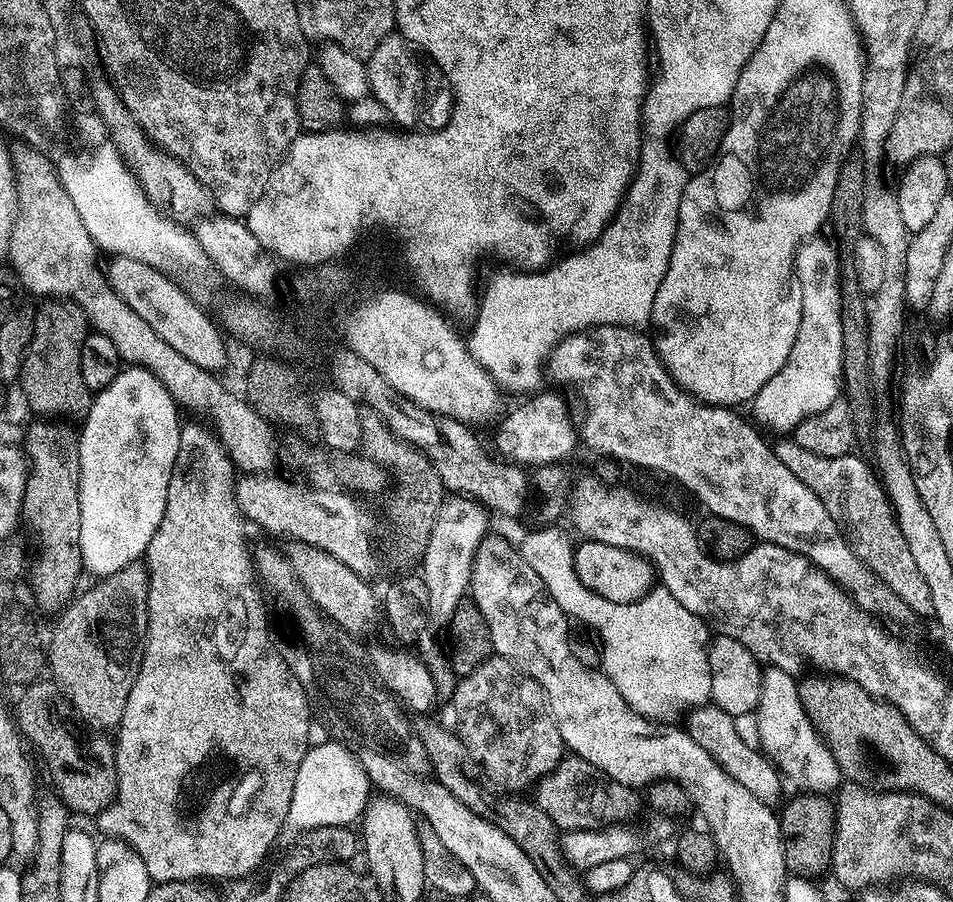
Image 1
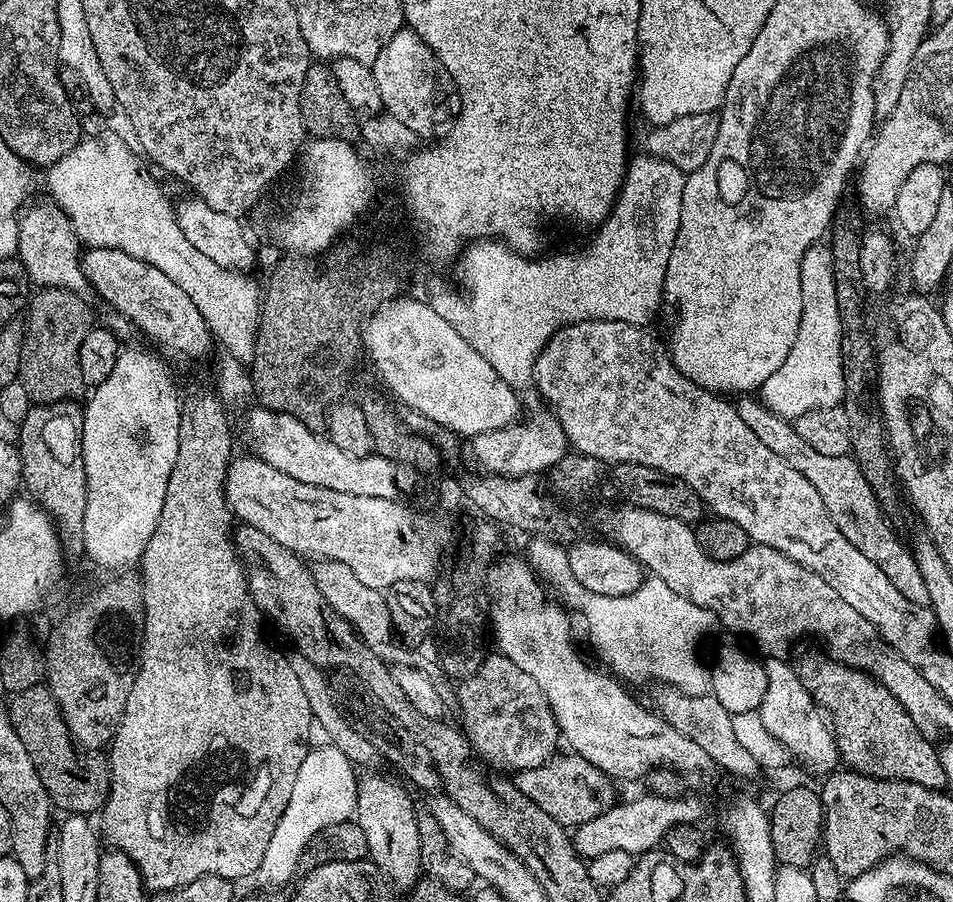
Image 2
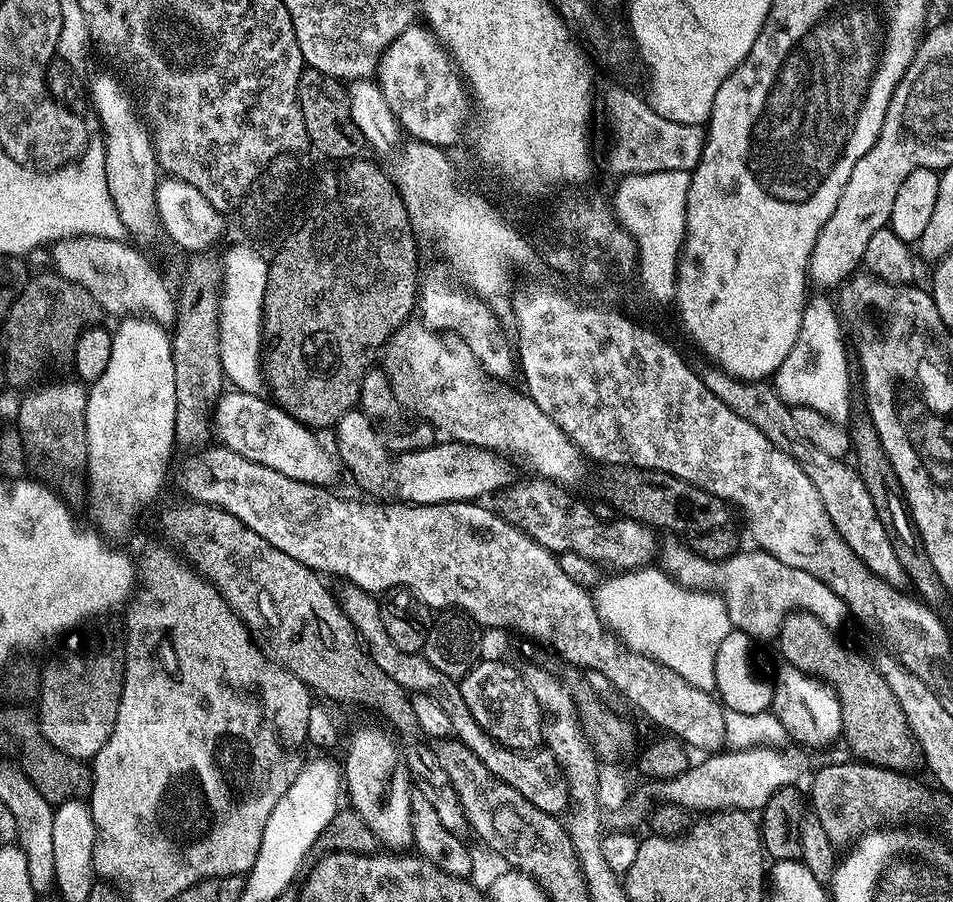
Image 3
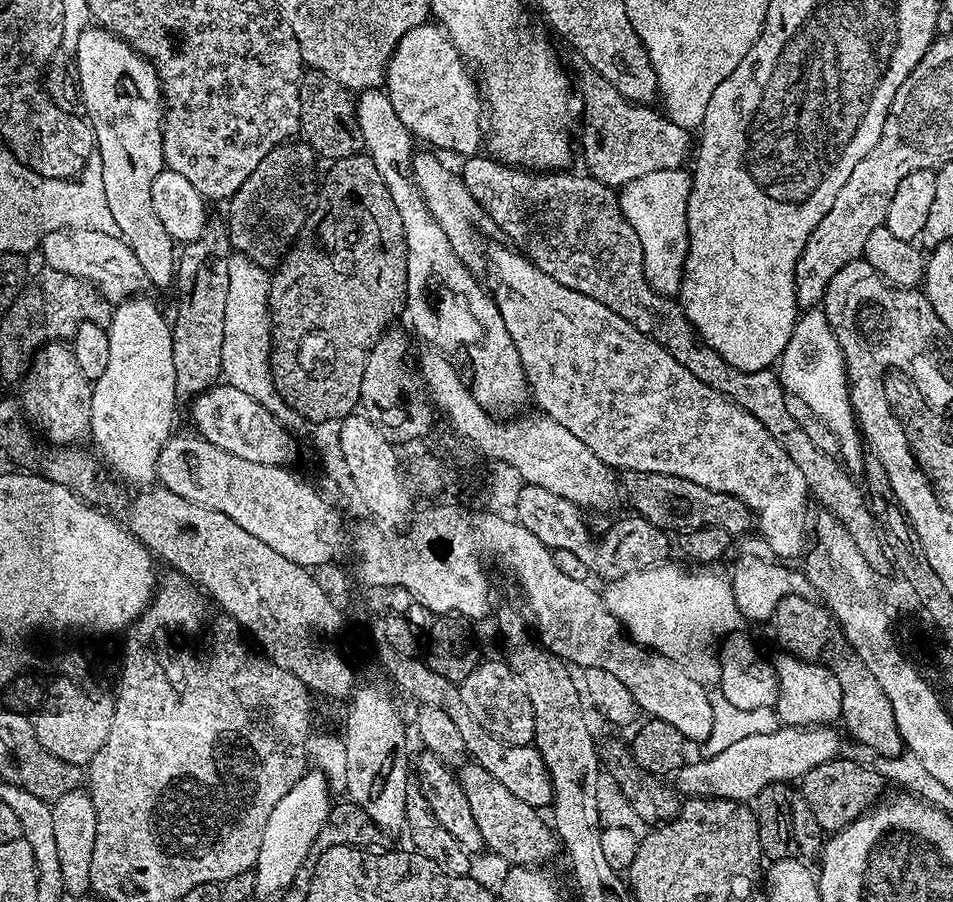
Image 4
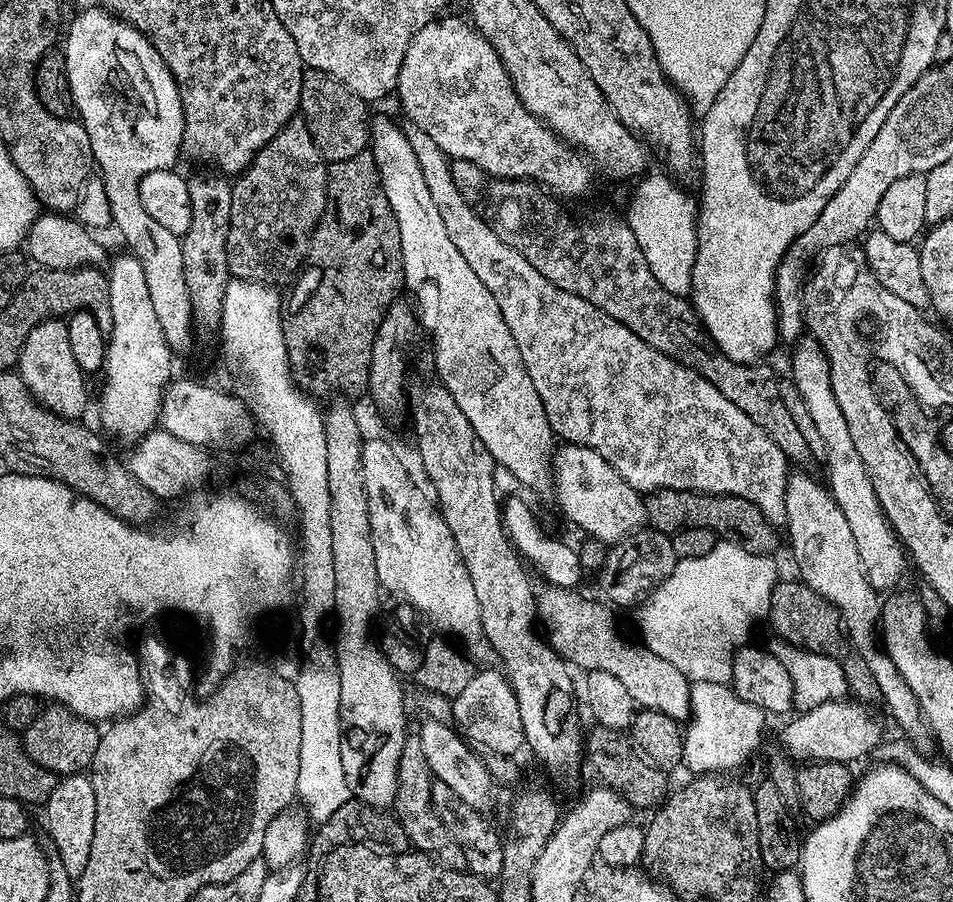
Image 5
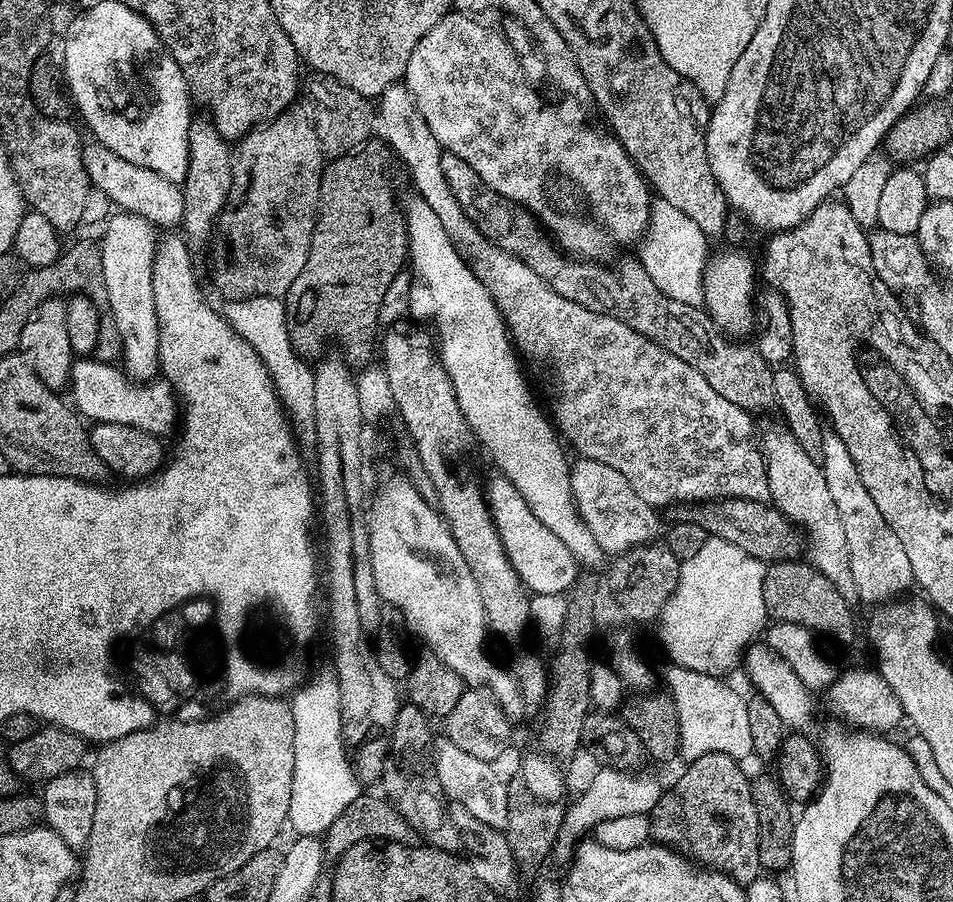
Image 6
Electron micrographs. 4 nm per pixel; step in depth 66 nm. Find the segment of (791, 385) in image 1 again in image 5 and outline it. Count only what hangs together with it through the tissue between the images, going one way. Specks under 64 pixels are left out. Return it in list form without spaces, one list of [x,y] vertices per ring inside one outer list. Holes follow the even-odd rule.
[[[811,338],[797,340],[791,352],[792,376],[790,380],[798,386],[802,398],[806,398],[810,418],[814,418],[814,426],[818,429],[818,434],[824,443],[823,451],[828,452],[826,484],[838,502],[842,514],[846,514],[846,522],[850,522],[850,534],[854,534],[854,546],[858,546],[858,558],[862,562],[866,578],[874,589],[895,589],[900,584],[898,583],[900,575],[904,572],[906,549],[886,518],[878,494],[872,485],[870,474],[862,462],[862,454],[858,454],[858,449],[854,446],[854,438],[850,438],[850,426],[846,426],[842,406],[838,406],[838,398],[834,398],[828,359],[825,358],[820,343]]]

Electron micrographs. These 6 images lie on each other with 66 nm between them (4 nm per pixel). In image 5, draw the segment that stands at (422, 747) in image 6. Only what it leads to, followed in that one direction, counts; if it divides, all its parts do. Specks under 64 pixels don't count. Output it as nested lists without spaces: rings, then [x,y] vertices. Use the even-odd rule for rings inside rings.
[[[409,735],[404,742],[402,758],[398,762],[398,790],[394,805],[396,821],[400,823],[402,830],[406,830],[408,843],[415,851],[433,856],[447,869],[453,868],[463,872],[468,868],[466,854],[463,852],[462,846],[454,840],[449,830],[439,820],[439,814],[435,812],[435,806],[431,800],[433,781],[432,771],[426,762],[426,754],[422,754],[422,742],[419,735]]]

